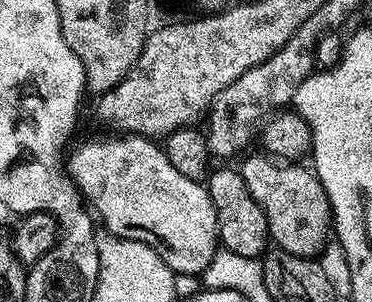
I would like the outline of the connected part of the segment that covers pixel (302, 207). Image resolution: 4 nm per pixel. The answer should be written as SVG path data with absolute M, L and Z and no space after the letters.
M266 155L251 156L241 165L241 171L245 178L245 186L249 186L249 192L253 194L267 219L267 231L276 249L288 252L294 256L318 257L319 251L327 244L327 239L333 236L333 217L331 215L331 203L323 189L323 183L315 175L310 167L299 168L295 162L272 162Z

